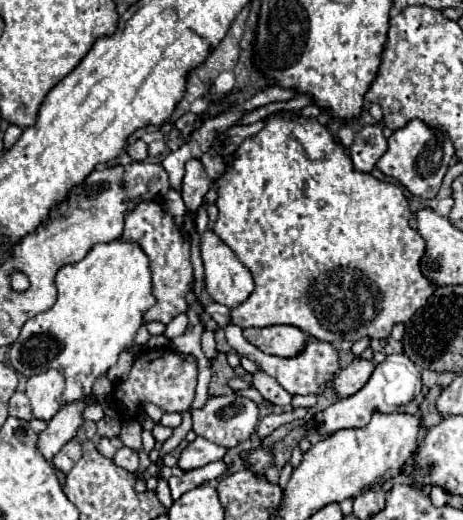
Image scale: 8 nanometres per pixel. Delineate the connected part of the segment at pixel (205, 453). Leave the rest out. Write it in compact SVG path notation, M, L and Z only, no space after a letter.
M196 437L192 443L188 443L188 447L182 451L182 455L178 457L178 467L188 471L188 469L198 469L210 461L218 461L222 459L226 453L224 447L204 439L204 437Z

